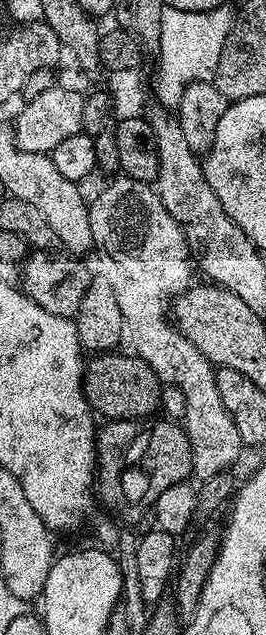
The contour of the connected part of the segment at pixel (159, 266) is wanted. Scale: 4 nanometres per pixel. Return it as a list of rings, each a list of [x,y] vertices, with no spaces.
[[[128,177],[110,179],[113,180],[89,203],[91,237],[96,254],[101,254],[100,274],[109,282],[111,289],[115,289],[115,301],[119,301],[119,309],[123,313],[127,339],[133,342],[132,354],[151,365],[162,384],[183,389],[183,401],[187,401],[183,426],[191,441],[193,475],[202,481],[208,481],[220,471],[228,471],[242,458],[243,444],[239,429],[235,429],[235,421],[231,421],[231,413],[223,409],[219,389],[215,386],[217,372],[214,365],[171,322],[171,304],[174,298],[188,290],[195,279],[195,263],[191,258],[189,242],[185,240],[183,229],[177,224],[175,217],[167,213],[163,201],[150,184]]]

